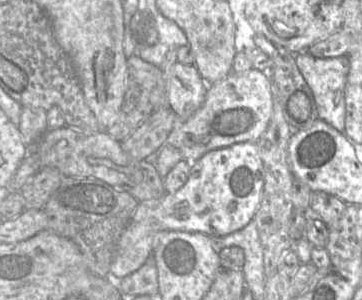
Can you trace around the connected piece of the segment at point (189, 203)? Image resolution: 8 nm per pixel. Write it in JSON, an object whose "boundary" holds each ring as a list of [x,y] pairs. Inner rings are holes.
{"boundary":[[[243,142],[206,152],[192,161],[185,184],[174,193],[165,193],[158,201],[143,201],[136,207],[120,236],[107,278],[121,279],[139,270],[152,255],[155,235],[160,231],[203,233],[225,236],[244,228],[254,219],[264,186],[263,166],[255,142]]]}

